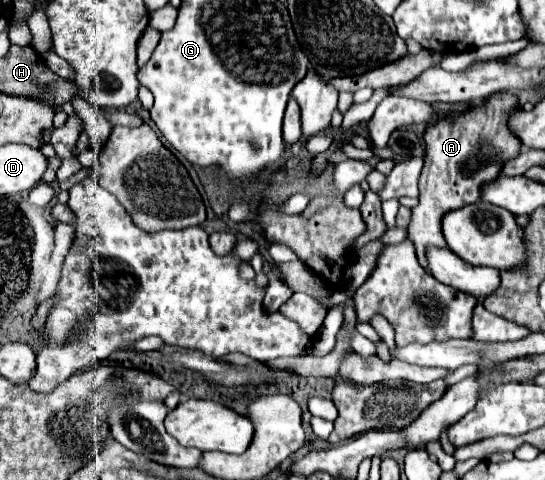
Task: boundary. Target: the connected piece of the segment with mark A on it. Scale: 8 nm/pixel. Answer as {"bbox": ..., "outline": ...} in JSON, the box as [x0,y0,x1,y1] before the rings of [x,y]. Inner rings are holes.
{"bbox":[408,92,520,268],"outline":[[[498,92],[464,112],[450,112],[452,120],[436,120],[426,126],[422,134],[426,156],[420,176],[420,202],[412,208],[412,220],[408,226],[408,238],[416,246],[418,260],[424,268],[428,246],[446,248],[440,226],[442,216],[450,210],[478,202],[482,184],[494,180],[502,172],[502,166],[520,154],[520,138],[508,128],[508,116],[512,116],[516,108],[516,96]]]}

